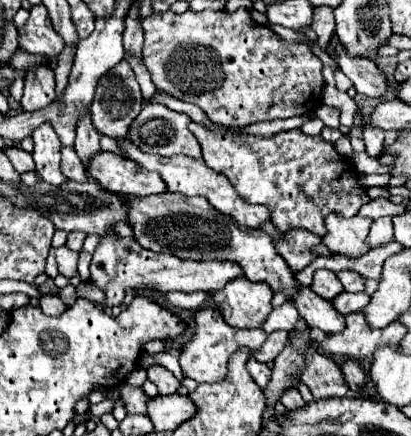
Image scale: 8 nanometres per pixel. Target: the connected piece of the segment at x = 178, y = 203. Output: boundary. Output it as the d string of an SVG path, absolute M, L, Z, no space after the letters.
M161 193L161 195L147 195L147 197L133 197L129 199L129 225L135 233L135 239L139 245L143 245L145 249L151 249L155 253L171 253L175 257L181 259L215 259L215 261L233 261L237 265L241 265L243 275L249 281L261 281L267 283L271 287L271 291L281 291L287 295L287 301L291 301L297 311L299 317L309 325L309 327L317 327L325 333L337 333L341 329L345 329L345 317L341 313L335 311L333 303L327 299L317 297L311 287L301 287L293 275L293 271L289 269L287 261L275 251L271 237L265 231L259 229L249 229L249 227L239 227L237 221L233 221L231 217L223 215L221 211L217 211L215 207L209 205L209 201L205 197L185 197L183 193Z

